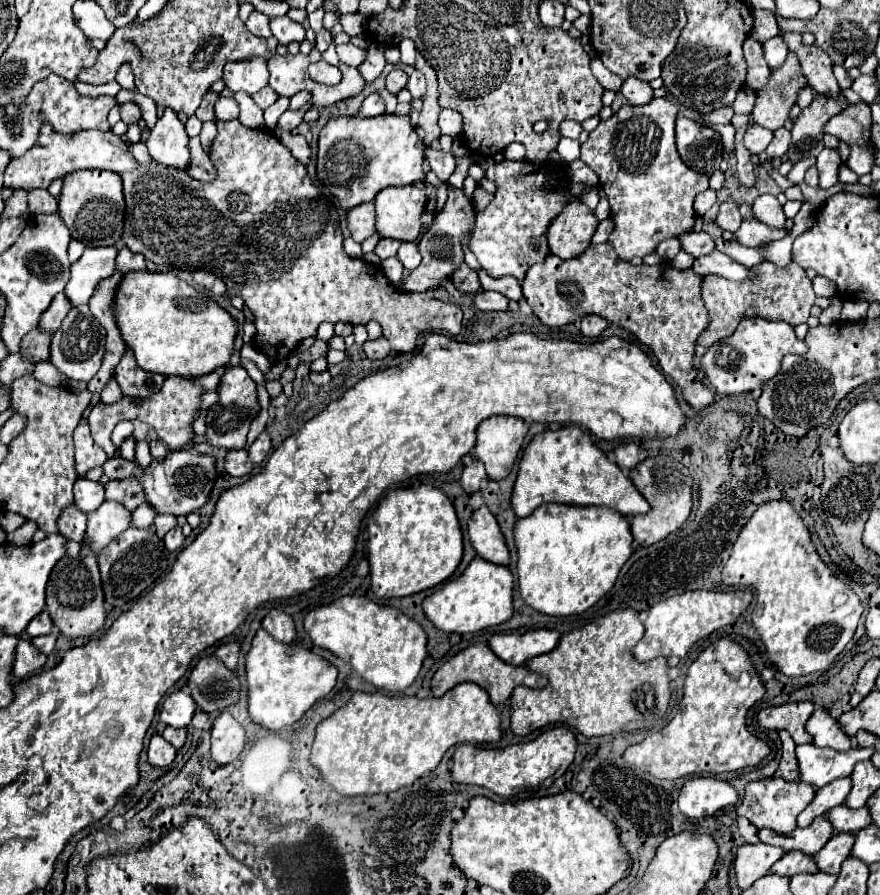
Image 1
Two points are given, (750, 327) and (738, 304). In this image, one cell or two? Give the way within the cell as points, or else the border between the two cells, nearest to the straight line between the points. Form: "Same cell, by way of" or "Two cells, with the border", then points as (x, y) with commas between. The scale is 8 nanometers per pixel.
Two cells, with the border (707, 347), (731, 336), (737, 329), (739, 322), (748, 317), (787, 322), (787, 324), (791, 324), (794, 327)

